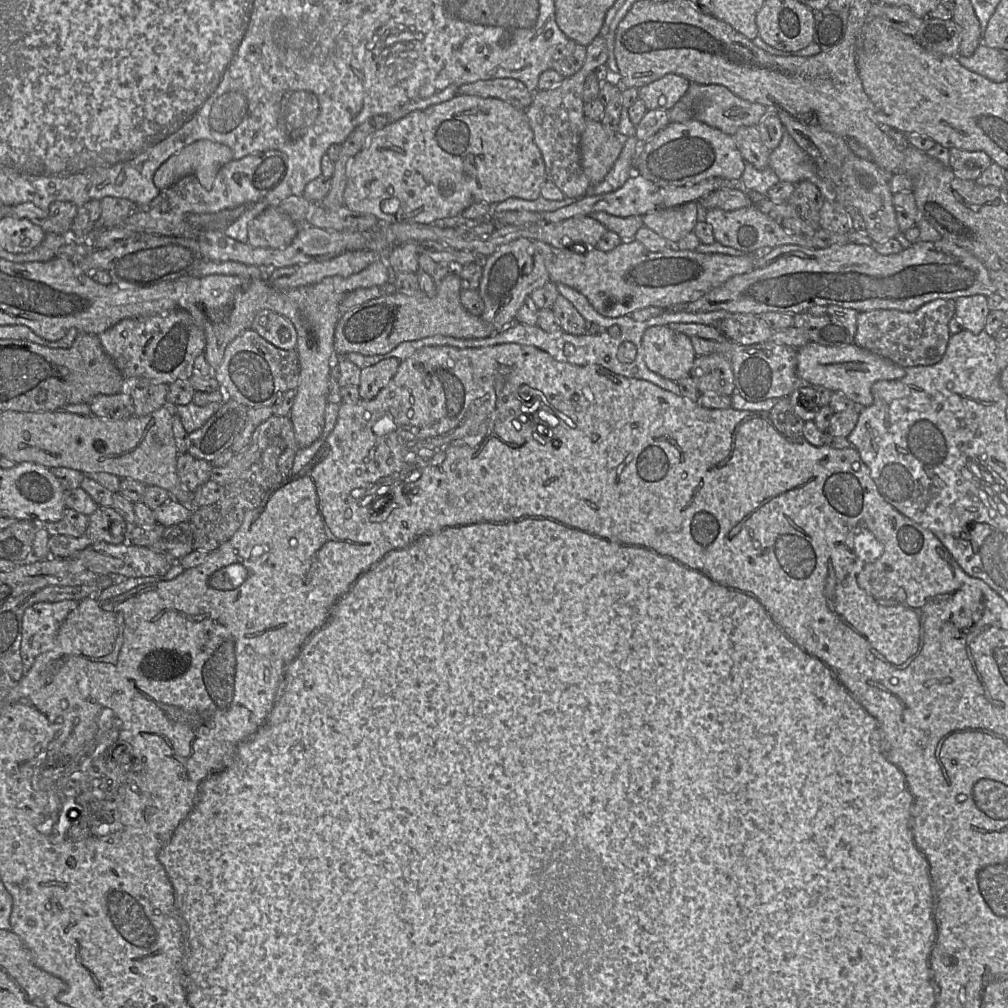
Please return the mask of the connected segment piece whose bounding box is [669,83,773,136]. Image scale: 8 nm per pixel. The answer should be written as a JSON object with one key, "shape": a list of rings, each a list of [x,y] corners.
{"shape":[[[690,83],[684,96],[669,110],[669,117],[670,122],[698,120],[733,136],[740,127],[757,126],[769,112],[773,111],[765,105],[749,102],[738,97],[722,85]]]}

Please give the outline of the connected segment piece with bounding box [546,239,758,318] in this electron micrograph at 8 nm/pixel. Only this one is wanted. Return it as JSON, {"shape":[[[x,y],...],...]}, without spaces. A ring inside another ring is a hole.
{"shape":[[[631,239],[622,241],[609,252],[596,247],[586,252],[556,250],[547,259],[546,269],[550,282],[577,290],[600,315],[616,318],[647,307],[671,310],[675,305],[695,301],[730,278],[751,271],[757,255],[729,256],[690,250],[654,253]]]}

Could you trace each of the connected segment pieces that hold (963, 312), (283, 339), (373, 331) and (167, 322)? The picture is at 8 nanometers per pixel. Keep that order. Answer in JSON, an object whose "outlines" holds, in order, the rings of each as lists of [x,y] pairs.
{"outlines":[[[[981,294],[955,299],[955,317],[965,330],[979,334],[990,312],[987,297]]],[[[271,310],[259,312],[250,329],[277,348],[287,351],[296,349],[297,333],[293,324],[276,312]]],[[[457,268],[439,284],[434,297],[421,291],[412,295],[395,294],[372,299],[342,314],[334,332],[335,356],[359,353],[366,356],[386,354],[403,342],[431,336],[457,339],[480,339],[494,336],[500,331],[482,319],[470,314],[461,304],[462,280]]],[[[183,309],[149,317],[126,318],[97,336],[125,378],[143,377],[167,385],[178,379],[190,379],[195,360],[204,354],[206,347],[204,330]]]]}

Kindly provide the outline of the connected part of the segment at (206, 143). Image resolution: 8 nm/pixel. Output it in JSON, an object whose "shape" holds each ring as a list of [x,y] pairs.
{"shape":[[[207,139],[195,141],[169,157],[155,172],[153,181],[161,191],[168,189],[174,183],[187,175],[194,175],[205,188],[211,188],[218,170],[233,159],[233,152],[225,144]]]}

